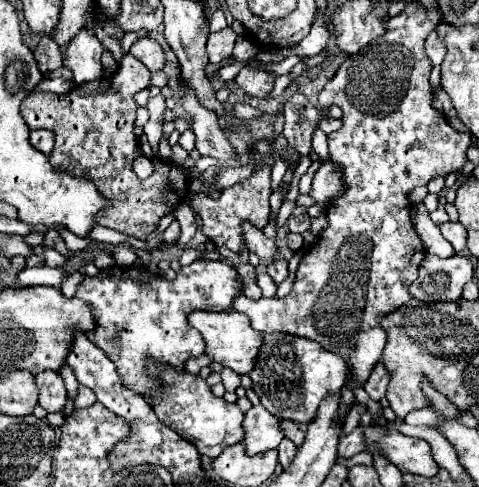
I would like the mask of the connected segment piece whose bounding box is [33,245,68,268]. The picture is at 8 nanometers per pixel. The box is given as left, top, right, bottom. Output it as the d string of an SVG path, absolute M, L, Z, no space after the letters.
M44 245L33 247L33 254L42 256L45 259L46 265L51 268L60 267L68 261L67 257Z

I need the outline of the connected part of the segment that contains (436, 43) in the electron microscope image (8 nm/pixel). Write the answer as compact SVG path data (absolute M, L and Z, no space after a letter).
M432 32L432 34L428 36L428 40L424 42L424 48L426 48L426 56L430 58L432 66L440 66L442 60L444 60L444 56L446 56L446 48L444 48L444 44L438 40L438 34Z

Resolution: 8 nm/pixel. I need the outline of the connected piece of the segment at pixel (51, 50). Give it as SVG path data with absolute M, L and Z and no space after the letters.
M42 36L42 40L38 42L38 46L34 50L34 58L36 58L40 72L52 72L62 66L60 46L50 36Z

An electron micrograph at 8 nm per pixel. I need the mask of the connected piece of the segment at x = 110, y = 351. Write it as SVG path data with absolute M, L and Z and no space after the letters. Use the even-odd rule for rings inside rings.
M200 260L192 262L188 268L180 268L174 280L164 280L160 274L150 274L144 268L134 266L112 266L108 270L100 270L98 276L84 276L76 298L90 304L98 324L98 328L86 332L86 336L110 356L128 388L148 396L160 380L156 376L148 376L144 360L150 356L174 366L176 370L184 370L184 362L188 358L200 356L204 352L204 340L186 318L194 310L228 310L236 292L242 290L236 276L234 266L212 260ZM116 332L120 332L120 338L114 338Z

